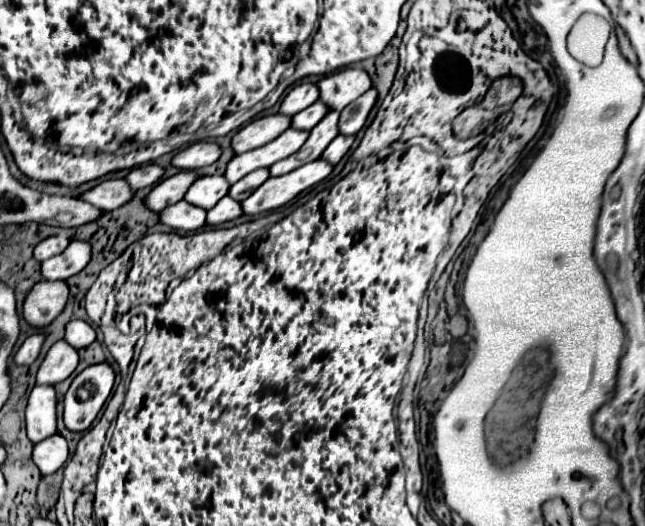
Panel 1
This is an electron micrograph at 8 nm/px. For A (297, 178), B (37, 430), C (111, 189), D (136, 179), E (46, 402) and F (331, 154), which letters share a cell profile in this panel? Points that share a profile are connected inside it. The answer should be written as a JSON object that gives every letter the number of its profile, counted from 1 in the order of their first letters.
{"A":1,"B":2,"C":3,"D":4,"E":2,"F":5}

